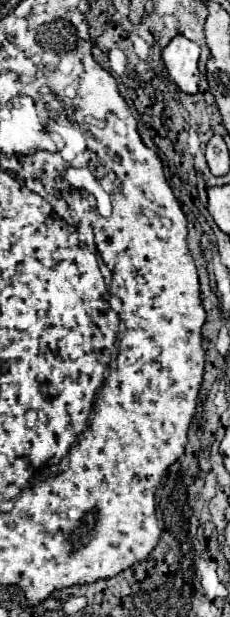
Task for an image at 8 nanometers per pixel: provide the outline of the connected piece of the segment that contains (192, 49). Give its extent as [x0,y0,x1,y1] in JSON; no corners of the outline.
[163,35,199,93]

